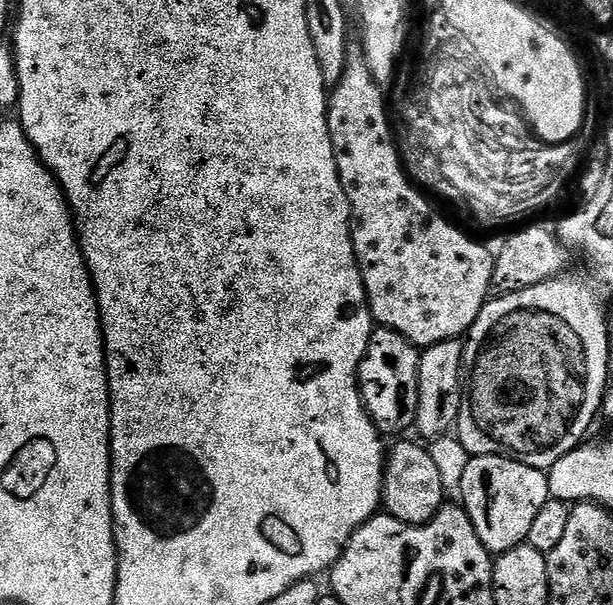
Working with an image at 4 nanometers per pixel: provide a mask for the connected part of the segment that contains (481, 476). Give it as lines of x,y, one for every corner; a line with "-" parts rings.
476,455
469,459
457,491
463,494
461,506
467,511
481,544
492,556
504,555
509,549
526,543
537,509
551,498
547,476
546,470
503,455

